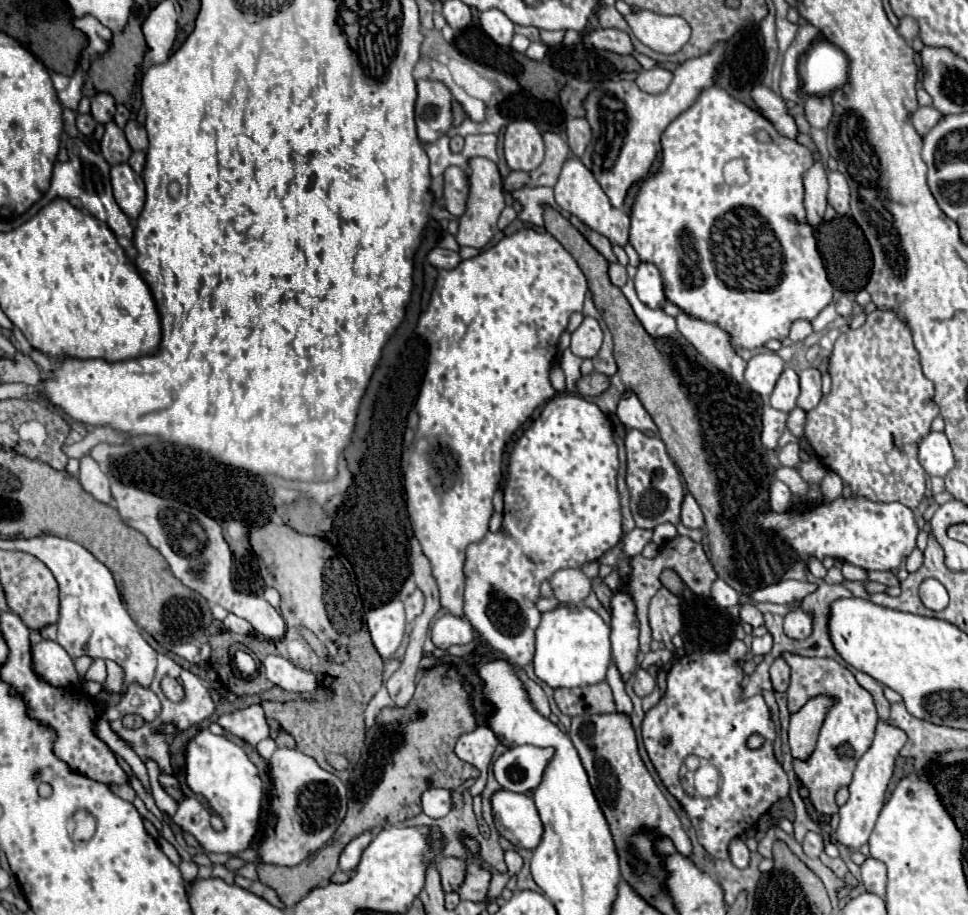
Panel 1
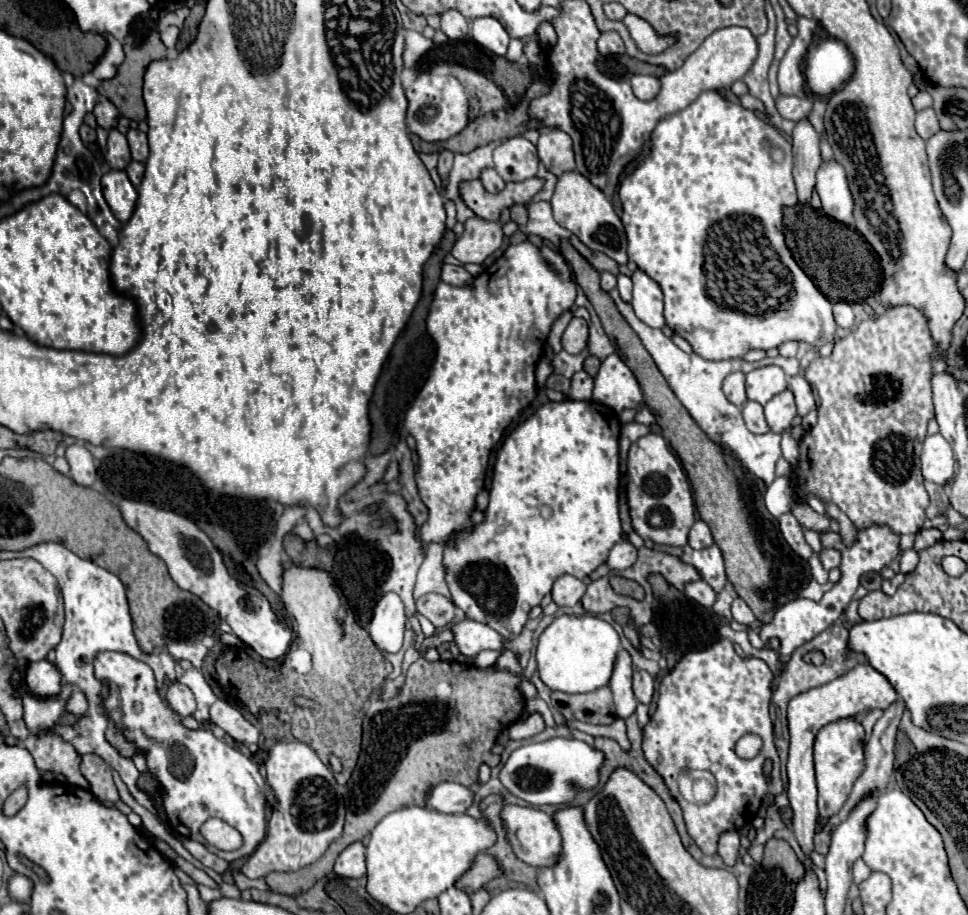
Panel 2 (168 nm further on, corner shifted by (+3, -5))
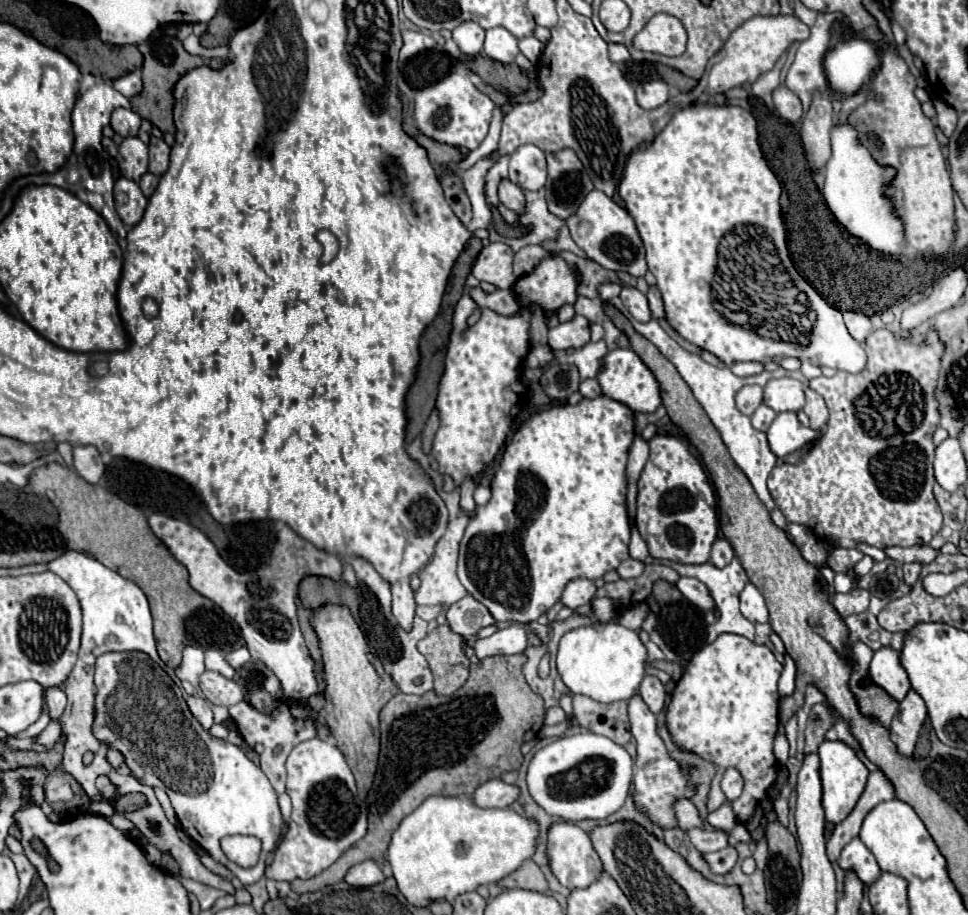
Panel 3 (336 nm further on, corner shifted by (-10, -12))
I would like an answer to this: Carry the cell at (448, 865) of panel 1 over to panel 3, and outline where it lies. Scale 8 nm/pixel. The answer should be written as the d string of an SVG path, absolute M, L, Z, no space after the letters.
M525 861L515 873L507 875L503 881L499 881L501 887L505 889L531 889L531 891L539 891L539 893L547 893L549 887L547 887L547 879L545 875L541 873L541 869L537 867L535 861Z

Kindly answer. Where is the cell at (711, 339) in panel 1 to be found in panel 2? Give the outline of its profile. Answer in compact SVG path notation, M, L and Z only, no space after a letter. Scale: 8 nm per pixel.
M732 372L724 378L724 394L726 398L736 404L736 406L742 406L746 402L746 392L744 392L744 374L742 372Z

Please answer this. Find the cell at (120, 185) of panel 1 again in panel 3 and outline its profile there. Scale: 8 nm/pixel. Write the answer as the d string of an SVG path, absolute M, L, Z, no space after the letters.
M121 177L119 181L115 181L113 193L115 193L115 209L121 217L121 221L127 227L133 227L135 223L139 223L139 219L143 217L145 207L147 207L147 199L141 193L139 185L131 179Z

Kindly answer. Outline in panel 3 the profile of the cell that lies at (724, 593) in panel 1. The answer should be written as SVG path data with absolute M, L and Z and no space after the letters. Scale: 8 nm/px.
M681 577L681 579L675 583L675 587L677 587L677 589L683 593L683 597L689 599L693 605L697 605L697 607L701 607L701 609L713 611L715 603L713 603L713 599L711 599L707 587L705 587L699 579Z

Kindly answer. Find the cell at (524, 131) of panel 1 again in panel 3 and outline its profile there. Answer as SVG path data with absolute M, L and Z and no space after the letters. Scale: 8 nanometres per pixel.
M521 145L509 157L509 179L523 191L539 191L547 179L545 153L535 145Z

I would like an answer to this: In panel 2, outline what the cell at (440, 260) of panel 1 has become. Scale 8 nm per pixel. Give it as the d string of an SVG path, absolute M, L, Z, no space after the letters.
M444 264L442 266L442 280L452 286L464 286L472 280L472 276L464 270L464 266L454 266L454 264Z

